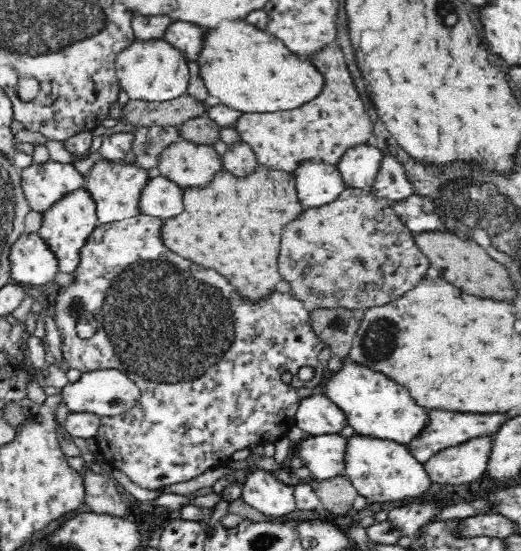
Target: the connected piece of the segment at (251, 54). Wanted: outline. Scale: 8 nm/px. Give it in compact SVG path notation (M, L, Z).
M223 22L223 26L211 30L211 38L207 38L207 50L203 50L203 58L199 58L199 66L210 99L213 100L211 96L217 96L219 100L214 100L215 102L244 114L281 113L285 110L302 109L301 106L310 105L307 102L322 97L326 86L323 74L311 60L299 58L279 38L247 22Z

